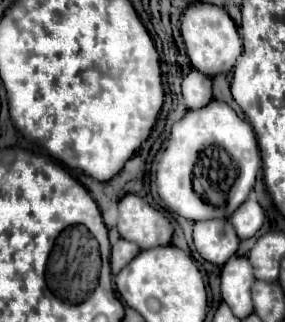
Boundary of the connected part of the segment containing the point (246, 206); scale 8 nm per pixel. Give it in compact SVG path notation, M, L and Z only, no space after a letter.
M251 196L247 202L243 202L231 216L233 228L237 230L237 236L241 240L255 236L255 232L263 226L265 214L263 208L259 206L259 202L255 200L255 196Z

